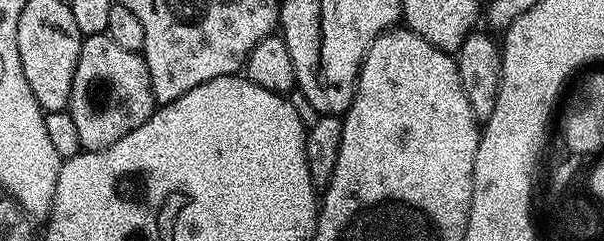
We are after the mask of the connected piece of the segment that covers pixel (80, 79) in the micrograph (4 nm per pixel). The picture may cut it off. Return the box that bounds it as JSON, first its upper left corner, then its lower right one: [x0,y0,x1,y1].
[68,33,156,151]

